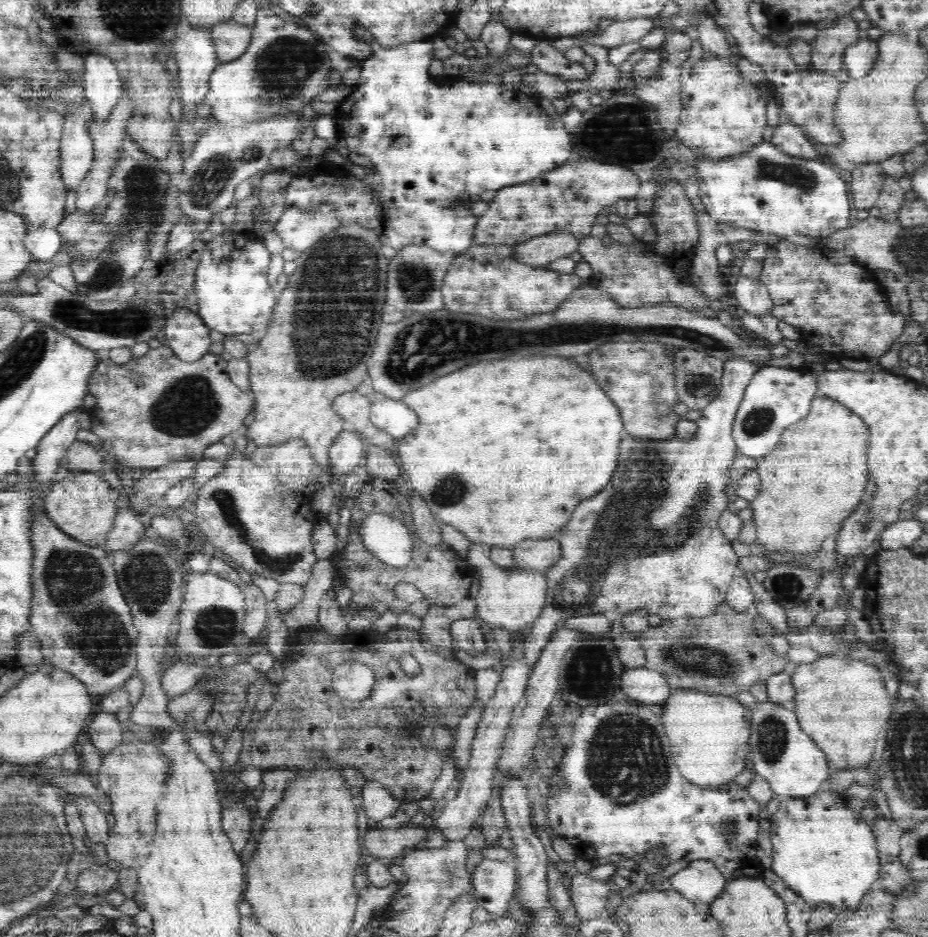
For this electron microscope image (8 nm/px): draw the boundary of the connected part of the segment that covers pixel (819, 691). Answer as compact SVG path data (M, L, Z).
M849 655L821 656L812 663L799 664L791 670L792 687L796 691L790 704L799 718L800 727L825 752L832 771L865 767L874 754L878 732L886 724L891 712L891 698L880 680L878 668L872 664L852 659Z

